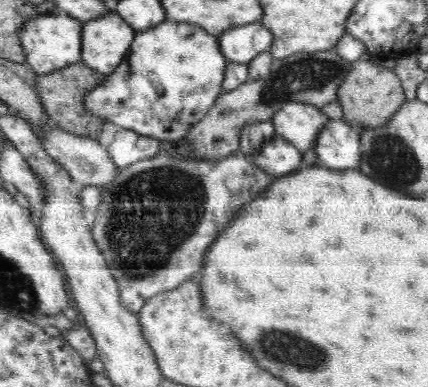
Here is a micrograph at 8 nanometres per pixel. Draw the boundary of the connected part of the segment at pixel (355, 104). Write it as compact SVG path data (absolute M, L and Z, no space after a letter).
M367 56L361 57L353 64L351 72L345 76L345 82L336 94L336 100L343 107L343 118L350 120L354 128L380 128L385 122L391 121L393 114L407 102L401 80L393 70L373 62L373 59Z

